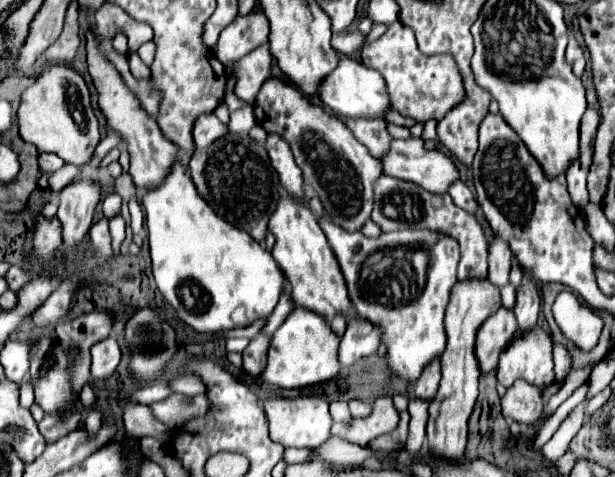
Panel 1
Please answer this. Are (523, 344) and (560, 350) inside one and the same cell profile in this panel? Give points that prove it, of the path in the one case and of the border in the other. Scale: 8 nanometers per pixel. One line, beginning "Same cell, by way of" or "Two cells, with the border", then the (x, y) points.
Two cells, with the border (542, 390), (550, 387), (550, 385), (554, 384), (555, 381), (553, 343)

